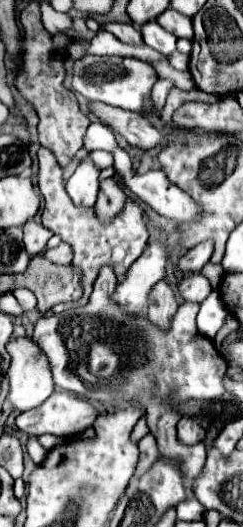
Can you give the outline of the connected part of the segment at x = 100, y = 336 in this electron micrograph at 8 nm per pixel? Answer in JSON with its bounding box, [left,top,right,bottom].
[33,266,227,408]

